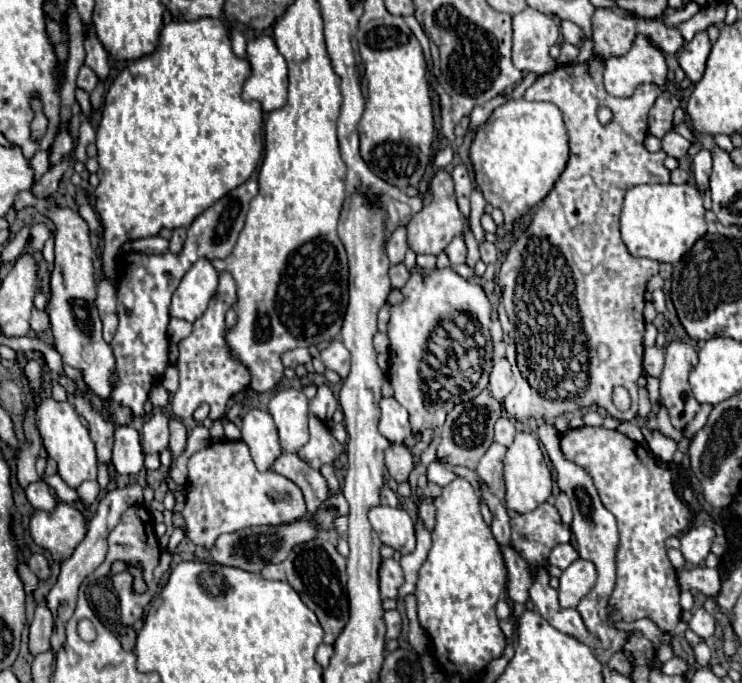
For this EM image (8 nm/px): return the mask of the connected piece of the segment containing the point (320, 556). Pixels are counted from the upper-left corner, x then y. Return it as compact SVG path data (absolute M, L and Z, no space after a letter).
M316 537L312 541L300 543L292 547L288 557L282 563L268 563L264 571L260 571L264 579L278 579L284 583L290 583L304 605L312 609L324 629L324 643L332 645L340 631L344 629L348 621L348 595L346 595L346 561L344 557L336 551L336 547L322 539Z

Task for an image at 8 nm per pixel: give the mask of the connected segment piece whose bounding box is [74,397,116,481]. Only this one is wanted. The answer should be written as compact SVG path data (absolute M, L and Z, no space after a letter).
M76 397L74 405L76 405L76 411L80 415L84 415L84 419L88 421L88 429L90 429L90 437L96 445L98 461L108 465L110 479L114 481L116 469L112 467L112 443L114 443L114 429L116 427L108 419L104 419L96 409L92 409L92 405L84 397Z

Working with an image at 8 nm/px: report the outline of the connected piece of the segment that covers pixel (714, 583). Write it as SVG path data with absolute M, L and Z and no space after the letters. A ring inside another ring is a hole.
M692 567L678 571L678 583L682 591L698 591L706 597L716 597L722 587L718 569L710 567Z

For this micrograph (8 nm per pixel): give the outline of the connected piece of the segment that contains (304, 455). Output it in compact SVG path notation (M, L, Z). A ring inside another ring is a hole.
M310 413L310 441L298 451L298 457L308 461L314 469L320 469L322 465L334 465L342 453L344 445L332 437L330 427Z

